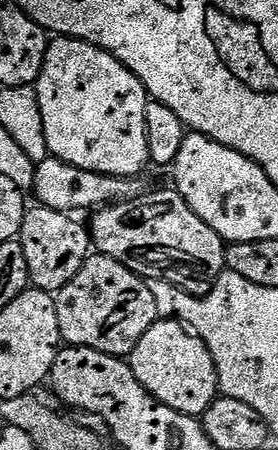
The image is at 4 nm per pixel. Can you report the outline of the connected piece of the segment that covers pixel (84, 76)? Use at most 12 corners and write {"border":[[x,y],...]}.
{"border":[[56,36],[34,89],[50,156],[135,179],[149,94]]}

